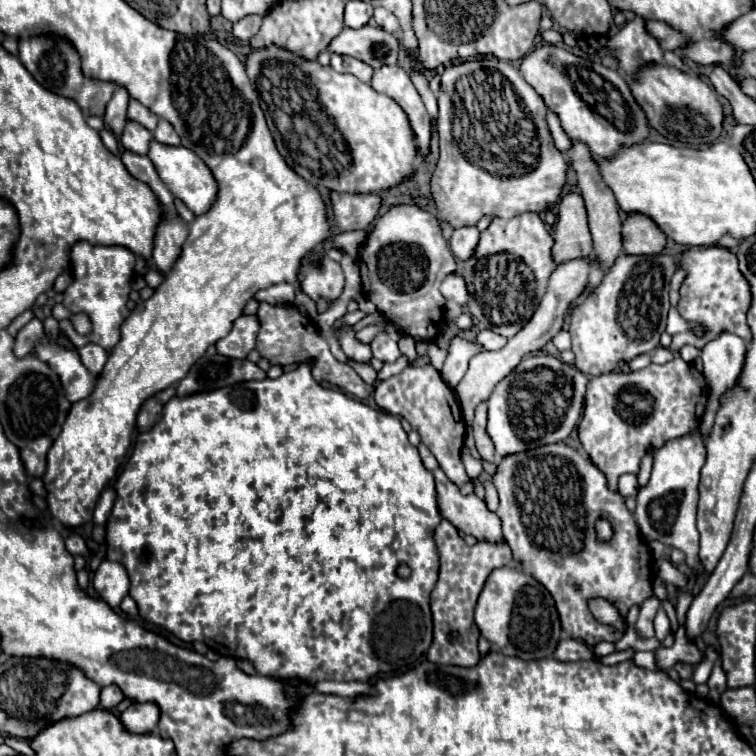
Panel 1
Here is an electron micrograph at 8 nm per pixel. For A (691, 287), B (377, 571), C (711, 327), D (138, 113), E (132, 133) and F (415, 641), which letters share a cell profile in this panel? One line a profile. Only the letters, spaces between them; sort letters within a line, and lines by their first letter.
A C
B F
D
E

